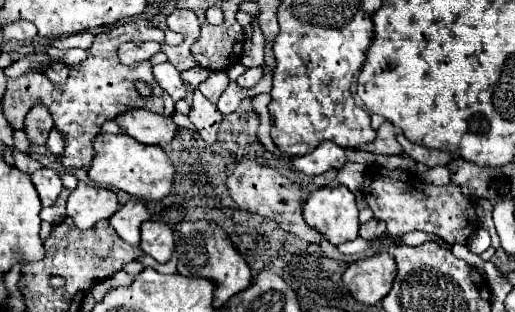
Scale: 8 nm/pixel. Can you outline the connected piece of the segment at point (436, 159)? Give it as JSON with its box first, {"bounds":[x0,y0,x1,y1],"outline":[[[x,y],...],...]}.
{"bounds":[398,133,450,167],"outline":[[[398,133],[398,143],[402,145],[404,153],[410,155],[414,161],[418,163],[424,163],[428,167],[436,167],[436,165],[446,165],[450,161],[450,155],[444,153],[444,151],[434,151],[434,149],[426,149],[422,145],[416,145],[416,143],[410,143],[402,133]]]}

